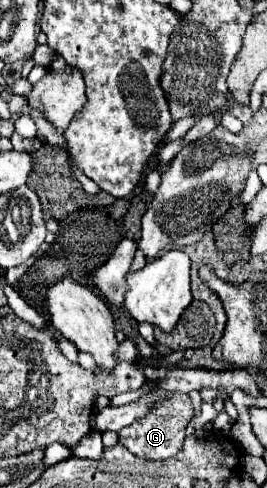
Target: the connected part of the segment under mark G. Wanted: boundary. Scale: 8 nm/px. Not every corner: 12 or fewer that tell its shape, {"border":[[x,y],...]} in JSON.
{"border":[[188,394],[160,400],[118,438],[138,458],[166,460],[192,420]]}

